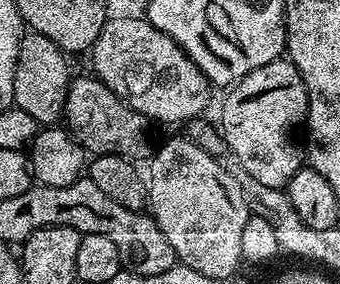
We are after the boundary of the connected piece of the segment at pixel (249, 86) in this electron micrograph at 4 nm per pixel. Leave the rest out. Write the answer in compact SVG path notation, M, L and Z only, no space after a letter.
M289 60L269 62L248 72L248 76L244 76L229 87L227 94L230 95L222 102L222 122L220 121L222 139L226 141L236 160L240 160L245 170L254 179L260 180L260 184L277 190L285 188L292 180L292 176L296 176L296 172L304 166L304 150L300 145L299 135L298 138L294 135L297 130L299 133L308 109L306 85L300 72Z

